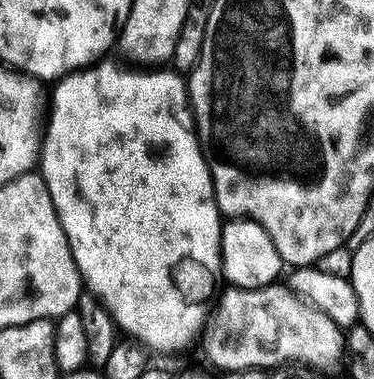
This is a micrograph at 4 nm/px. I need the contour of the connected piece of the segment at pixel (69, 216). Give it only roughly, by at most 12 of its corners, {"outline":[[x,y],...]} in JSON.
{"outline":[[176,70],[56,80],[39,173],[81,282],[181,351],[223,216]]}

